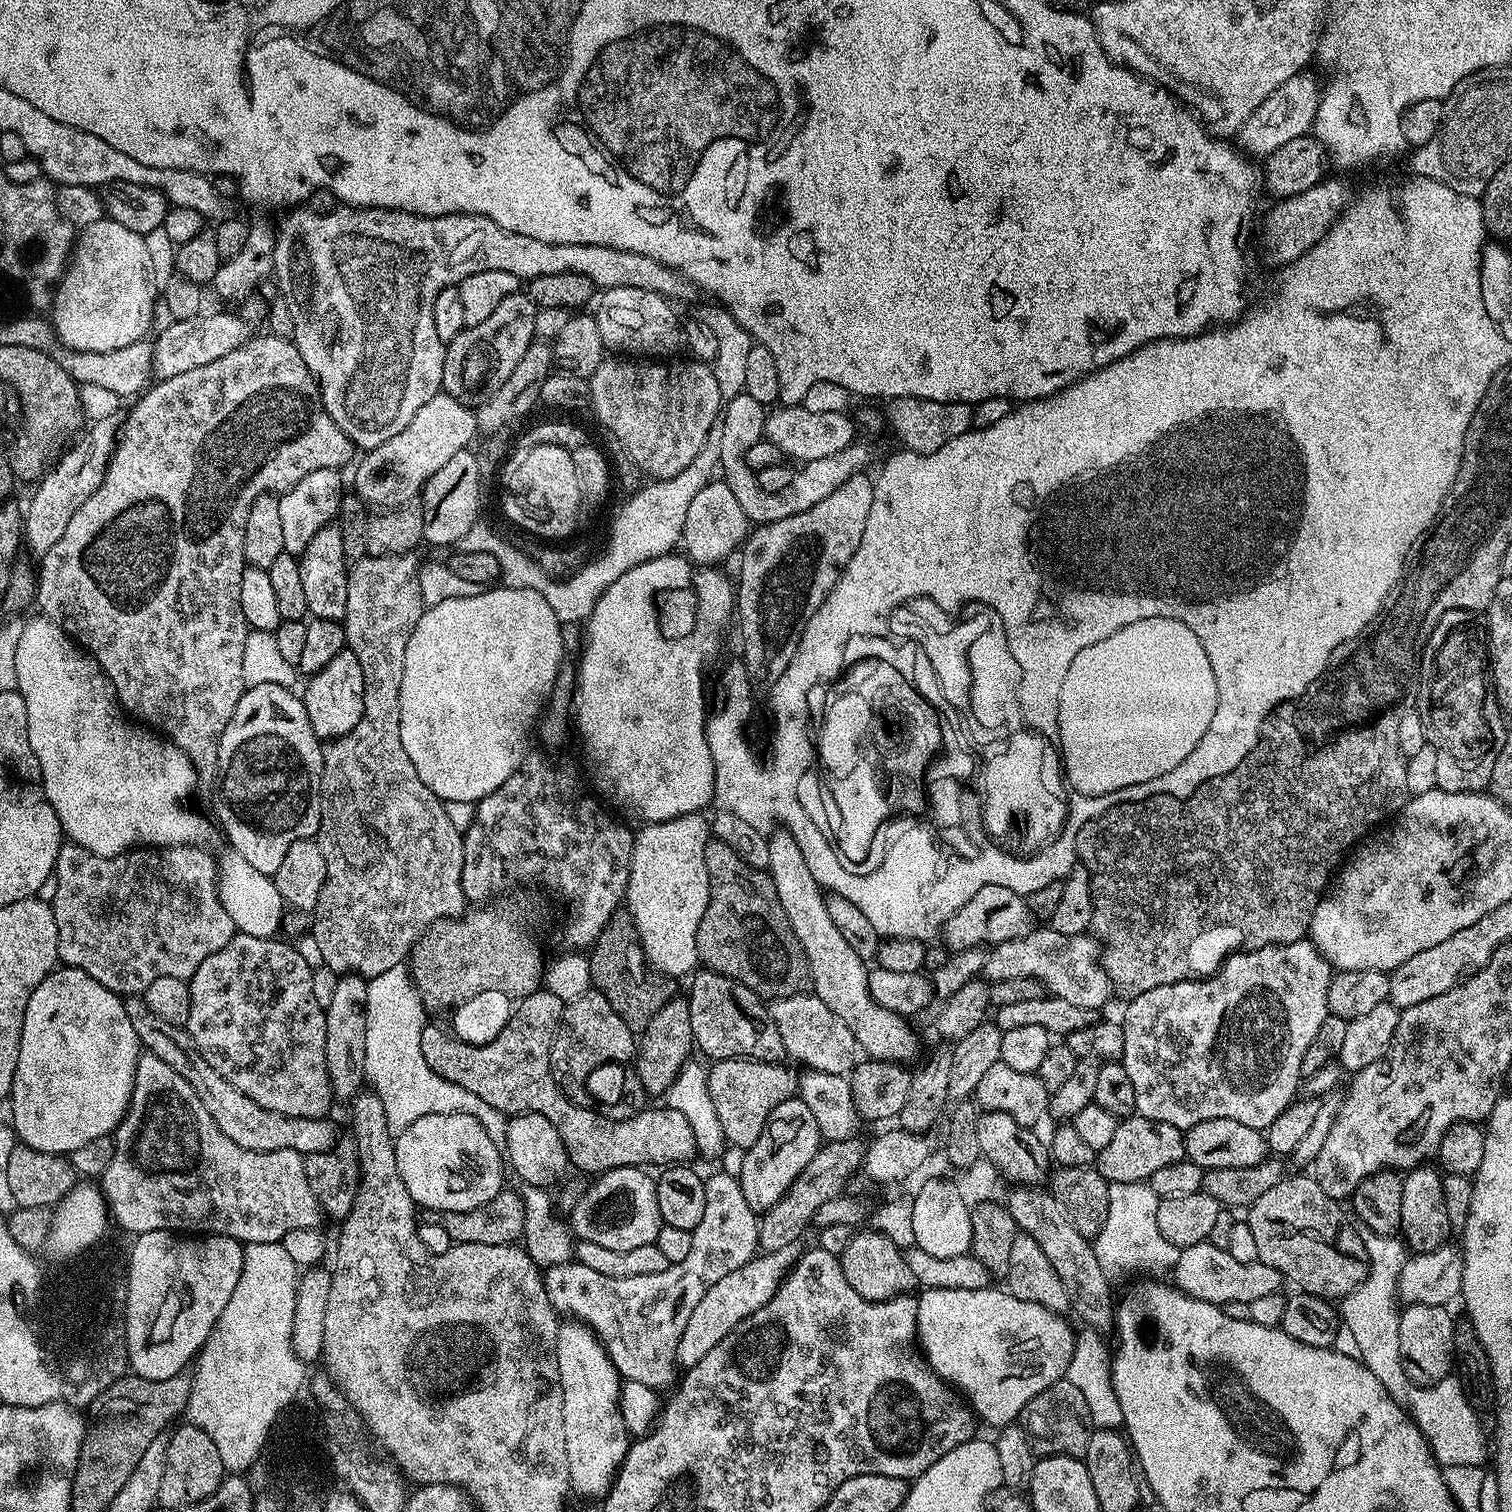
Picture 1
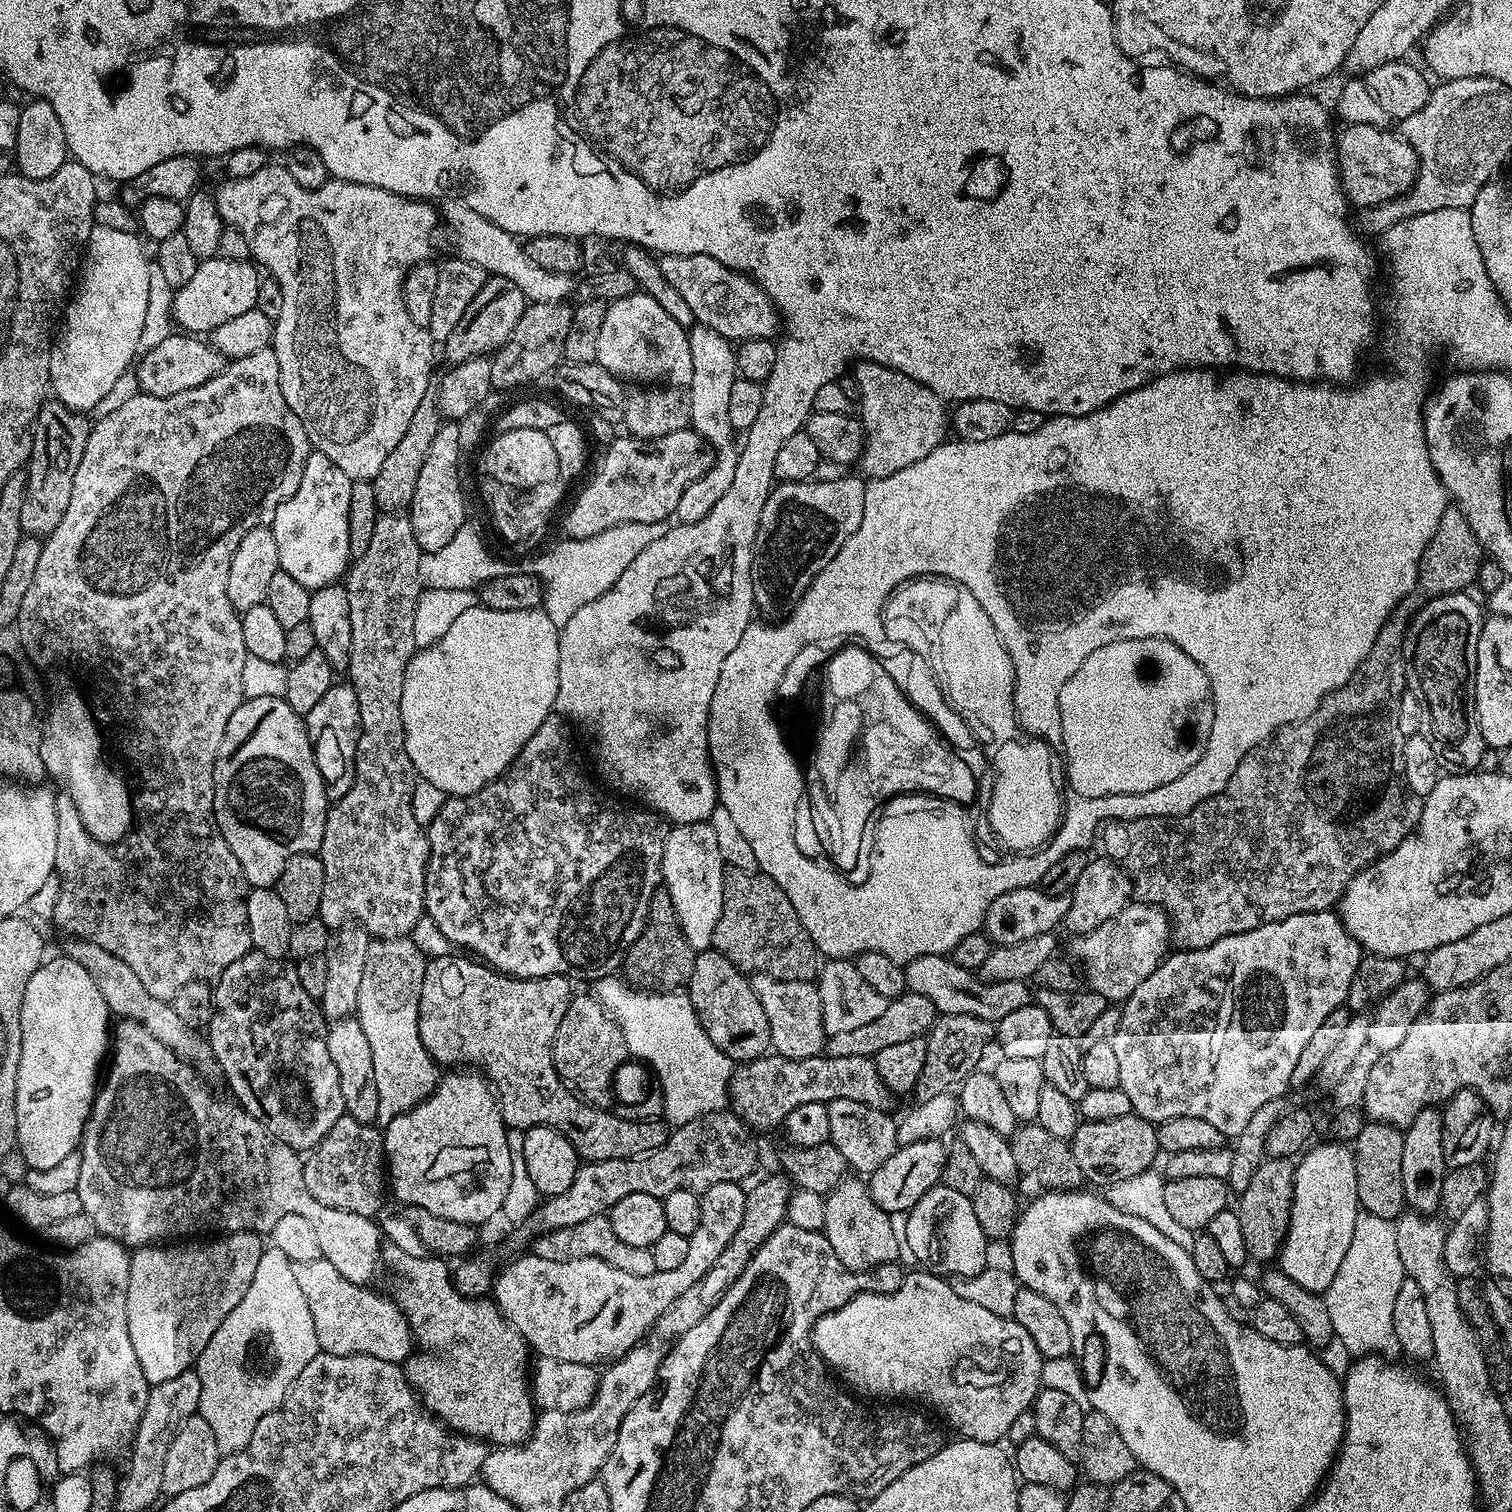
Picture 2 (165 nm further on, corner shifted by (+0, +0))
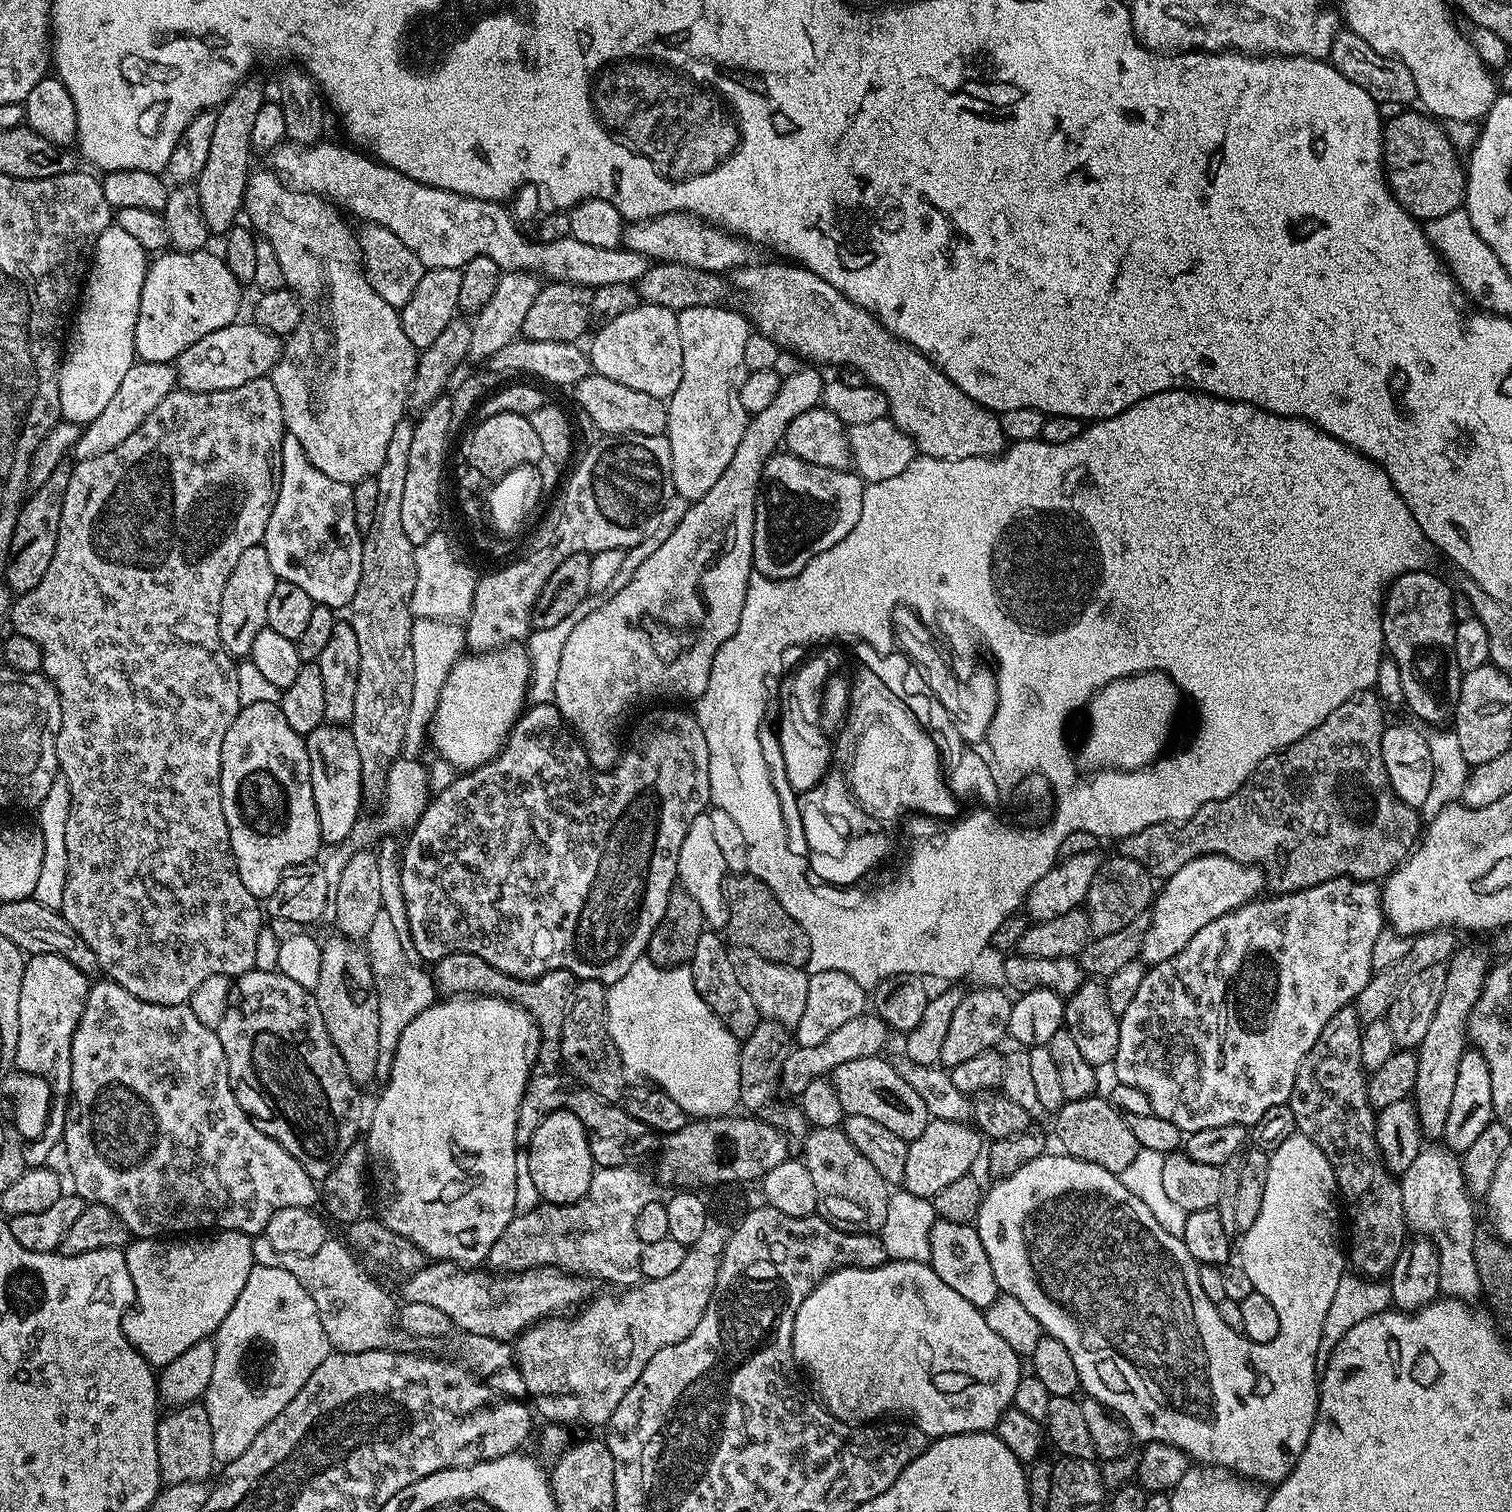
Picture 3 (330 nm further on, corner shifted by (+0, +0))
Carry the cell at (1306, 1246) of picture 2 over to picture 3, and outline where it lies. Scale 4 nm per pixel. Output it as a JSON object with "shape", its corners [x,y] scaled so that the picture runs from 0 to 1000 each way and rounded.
{"shape":[[[859,750],[851,753],[851,755],[841,761],[837,774],[837,784],[835,787],[835,799],[832,800],[832,806],[829,806],[829,811],[822,815],[819,820],[819,835],[824,840],[829,854],[840,858],[840,861],[843,861],[843,866],[845,866],[847,882],[845,885],[843,885],[843,888],[837,889],[830,889],[829,886],[825,886],[821,882],[813,880],[811,874],[808,874],[806,863],[800,861],[800,858],[798,858],[795,854],[795,848],[792,848],[791,833],[787,829],[787,827],[784,827],[782,820],[776,816],[771,816],[771,813],[766,811],[763,803],[761,803],[761,800],[756,795],[753,795],[753,792],[750,792],[750,790],[745,787],[745,784],[742,784],[739,776],[729,774],[729,771],[724,771],[724,769],[716,769],[706,763],[700,764],[691,763],[684,766],[667,778],[659,780],[659,784],[650,789],[644,812],[647,819],[649,819],[649,825],[655,832],[655,840],[657,840],[657,848],[660,848],[662,855],[673,858],[679,868],[688,875],[688,879],[702,888],[702,890],[705,890],[710,901],[710,906],[713,906],[714,918],[720,920],[718,921],[722,925],[729,927],[740,937],[752,953],[771,954],[785,960],[792,969],[811,971],[818,976],[827,978],[837,983],[846,981],[853,976],[861,959],[864,959],[866,946],[870,940],[871,934],[873,933],[873,916],[870,901],[854,901],[853,896],[848,894],[844,889],[872,889],[877,868],[882,859],[886,847],[890,843],[890,828],[888,825],[888,817],[886,820],[884,815],[885,786],[882,774],[877,763],[874,763],[874,761],[872,761],[872,758],[866,755],[866,753]]]}

